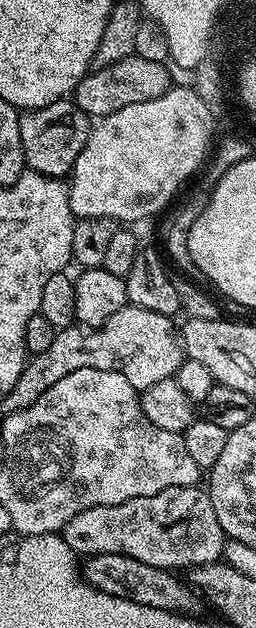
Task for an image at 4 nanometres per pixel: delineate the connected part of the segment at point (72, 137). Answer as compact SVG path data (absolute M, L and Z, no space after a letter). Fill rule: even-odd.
M69 99L56 101L47 107L24 110L19 116L19 139L23 143L26 166L34 173L68 178L88 141L90 130L91 118Z

